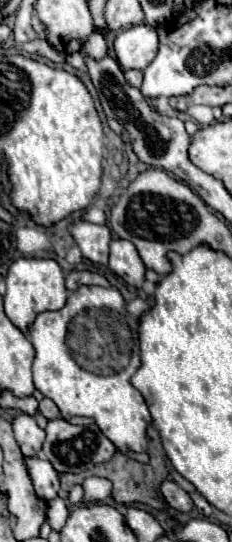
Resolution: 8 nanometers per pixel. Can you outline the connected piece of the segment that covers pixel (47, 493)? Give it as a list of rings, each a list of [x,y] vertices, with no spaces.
[[[26,458],[26,466],[34,484],[34,490],[44,500],[52,500],[58,496],[60,490],[60,472],[54,470],[54,466],[48,460],[42,458]]]

